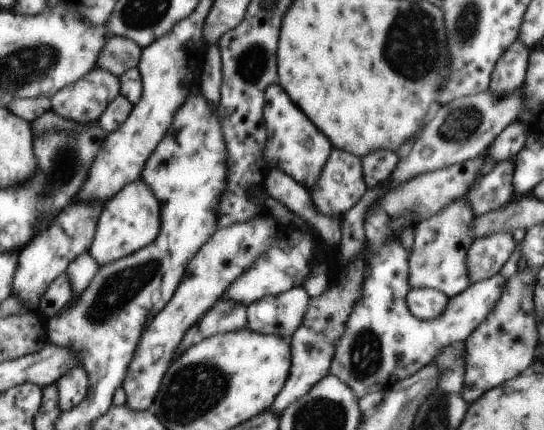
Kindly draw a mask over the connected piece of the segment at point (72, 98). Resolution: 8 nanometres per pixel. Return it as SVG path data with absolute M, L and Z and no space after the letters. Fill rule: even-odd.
M105 68L93 69L73 85L50 97L51 110L78 123L95 124L112 100L120 95L120 79Z

